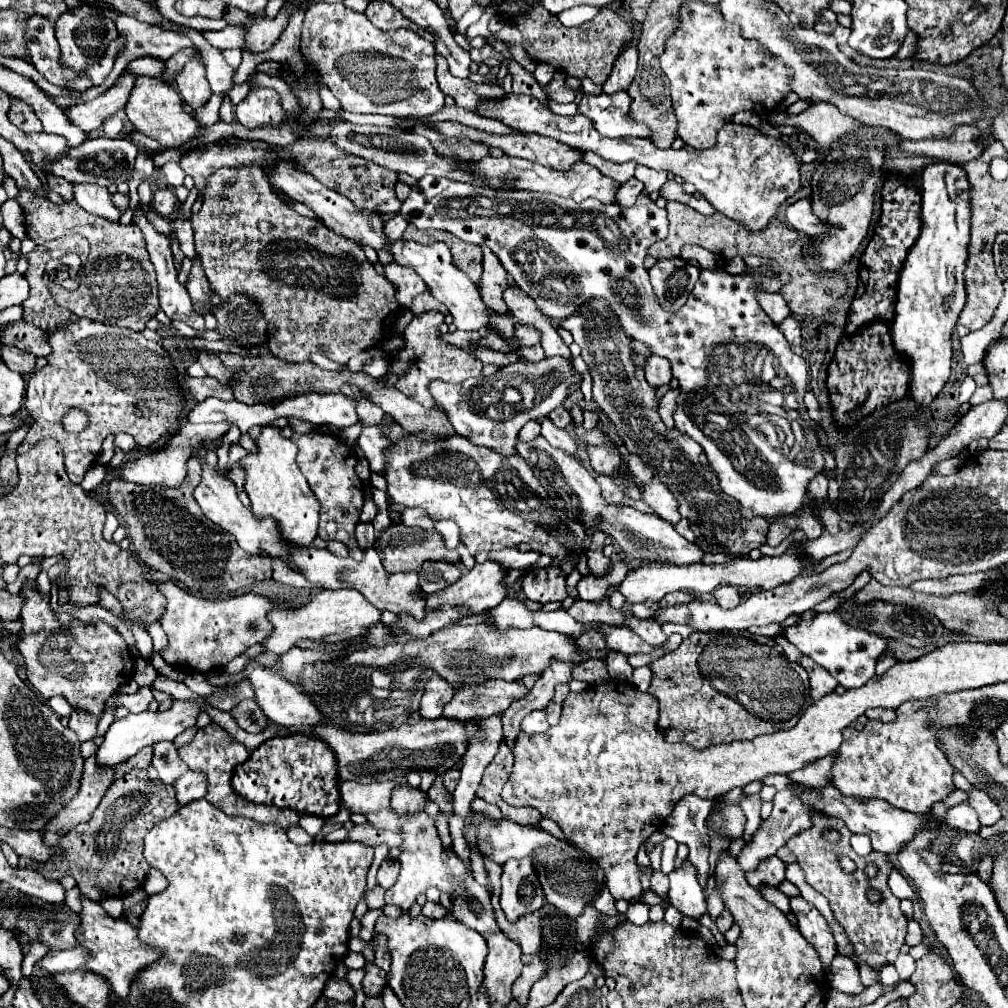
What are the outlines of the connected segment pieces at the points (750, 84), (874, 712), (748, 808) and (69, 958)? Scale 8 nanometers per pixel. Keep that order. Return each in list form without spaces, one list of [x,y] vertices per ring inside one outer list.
[[[686,1],[680,9],[680,25],[676,33],[666,39],[664,53],[658,57],[660,67],[670,79],[670,95],[674,115],[678,119],[678,137],[694,149],[712,149],[716,145],[716,133],[724,123],[730,123],[730,117],[740,111],[766,113],[774,109],[786,93],[790,93],[790,69],[770,55],[756,41],[744,39],[738,25],[724,21],[722,13],[712,5],[702,5],[698,1]]]
[[[878,707],[878,709],[868,709],[866,717],[876,719],[876,721],[894,721],[894,709],[886,709],[886,707]]]
[[[746,795],[742,797],[740,801],[740,809],[744,811],[746,815],[746,829],[744,829],[744,839],[748,841],[748,837],[754,835],[754,831],[758,829],[758,825],[762,823],[762,817],[760,817],[760,797],[758,795]]]
[[[80,947],[66,951],[48,951],[48,955],[40,961],[40,965],[50,973],[76,971],[86,967],[86,951]]]

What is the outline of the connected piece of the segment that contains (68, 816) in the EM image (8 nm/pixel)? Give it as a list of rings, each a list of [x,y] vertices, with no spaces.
[[[88,757],[84,765],[84,779],[80,791],[54,817],[50,817],[50,821],[42,831],[44,841],[48,845],[54,845],[60,835],[68,833],[78,823],[90,821],[94,809],[100,805],[100,799],[104,797],[110,785],[112,785],[112,769],[98,767],[96,759]]]

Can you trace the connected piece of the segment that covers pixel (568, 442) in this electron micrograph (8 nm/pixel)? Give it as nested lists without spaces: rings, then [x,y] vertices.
[[[544,417],[540,425],[542,425],[542,431],[540,431],[540,433],[550,441],[550,445],[562,447],[562,449],[566,449],[568,453],[574,453],[574,455],[576,455],[576,441],[574,441],[574,437],[568,435],[566,429],[556,427],[556,425],[550,421],[550,417]]]

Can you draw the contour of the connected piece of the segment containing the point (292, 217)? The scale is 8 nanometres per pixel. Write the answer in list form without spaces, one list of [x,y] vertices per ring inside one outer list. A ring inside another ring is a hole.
[[[246,165],[246,169],[216,169],[216,173],[208,177],[202,209],[192,213],[190,221],[196,237],[196,251],[202,257],[212,289],[222,297],[228,297],[230,293],[246,293],[262,305],[270,331],[268,349],[280,359],[300,363],[326,349],[322,355],[344,367],[350,357],[380,343],[390,329],[390,325],[384,325],[386,319],[392,323],[398,317],[400,305],[394,299],[394,287],[386,277],[380,277],[374,271],[362,247],[338,237],[320,221],[298,215],[274,195],[258,165]],[[260,219],[272,223],[270,233],[262,233],[258,229]]]

